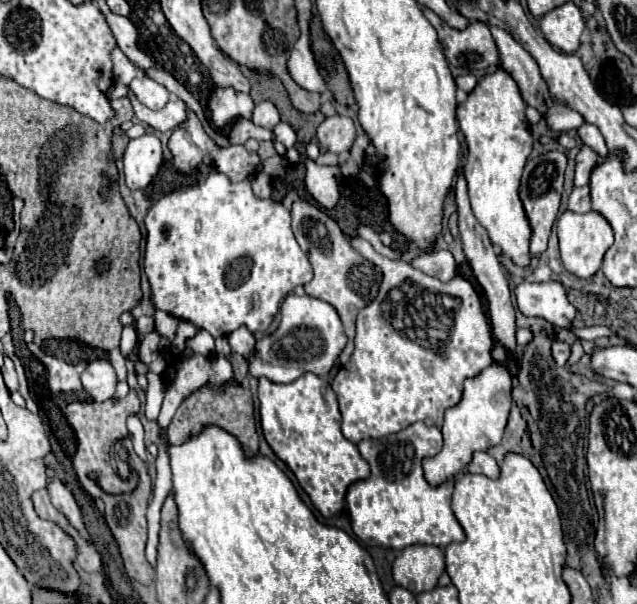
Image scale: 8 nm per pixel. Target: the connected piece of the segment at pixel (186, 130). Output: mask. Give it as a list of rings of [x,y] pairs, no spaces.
[[[186,111],[186,121],[170,135],[168,139],[168,149],[170,149],[170,165],[174,171],[178,173],[192,173],[192,171],[198,171],[200,165],[206,165],[210,171],[214,173],[224,173],[232,183],[238,183],[238,181],[244,181],[244,179],[252,179],[258,171],[258,165],[260,165],[260,157],[258,153],[252,153],[248,151],[244,145],[228,145],[228,147],[218,147],[208,135],[206,131],[202,129],[202,123],[200,119],[196,117],[194,111]]]

